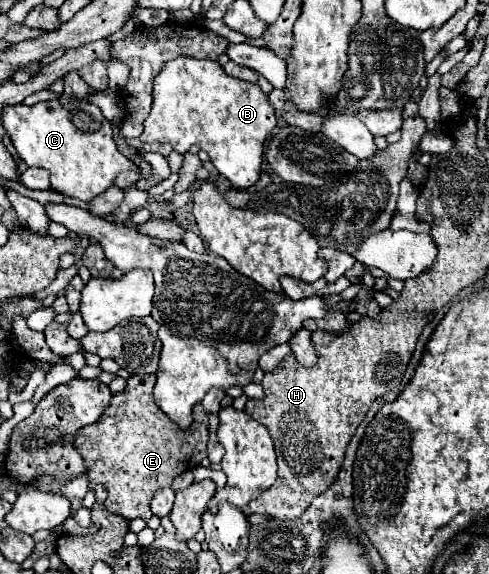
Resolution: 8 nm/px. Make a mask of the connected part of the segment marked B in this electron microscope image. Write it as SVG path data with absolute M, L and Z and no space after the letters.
M179 56L175 60L169 60L153 80L153 108L145 120L145 130L139 138L141 142L167 140L173 146L173 150L177 150L179 154L185 154L193 146L201 148L209 154L219 174L231 180L237 188L245 188L245 186L253 186L259 180L259 170L263 164L263 144L267 134L275 126L277 126L275 110L257 84L231 78L229 74L225 74L219 62Z

